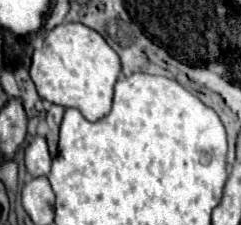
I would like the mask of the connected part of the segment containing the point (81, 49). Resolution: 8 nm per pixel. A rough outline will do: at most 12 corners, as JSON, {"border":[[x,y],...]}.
{"border":[[65,22],[33,52],[39,96],[107,116],[121,72],[95,30]]}

